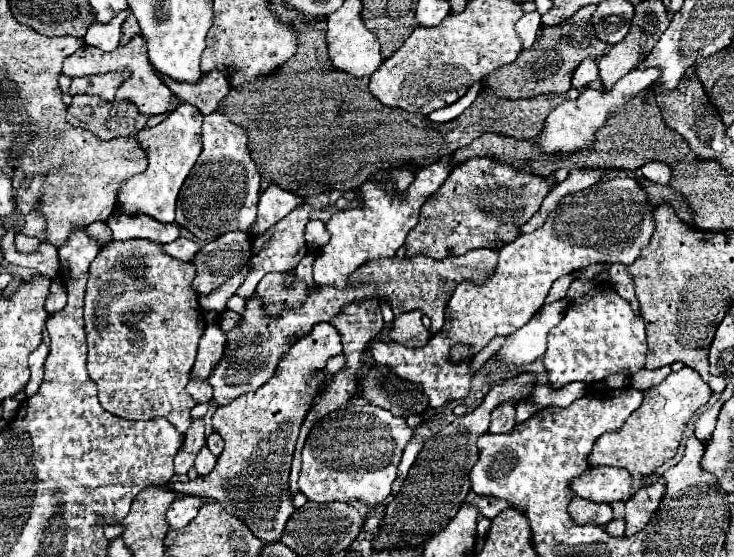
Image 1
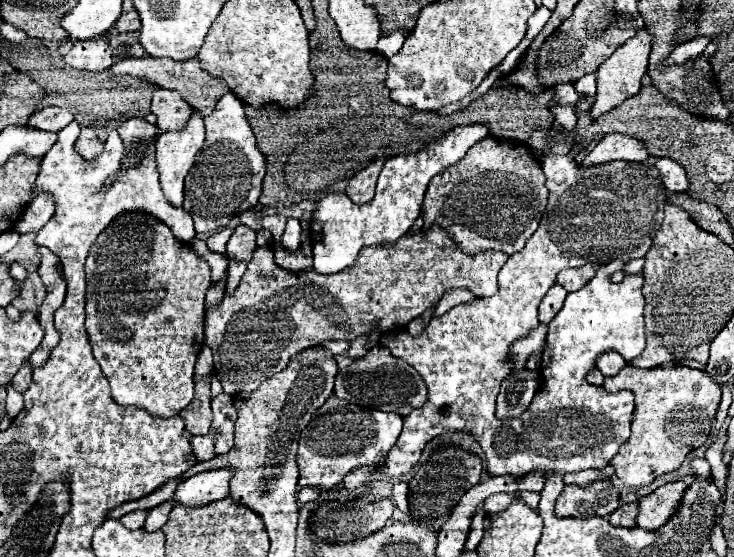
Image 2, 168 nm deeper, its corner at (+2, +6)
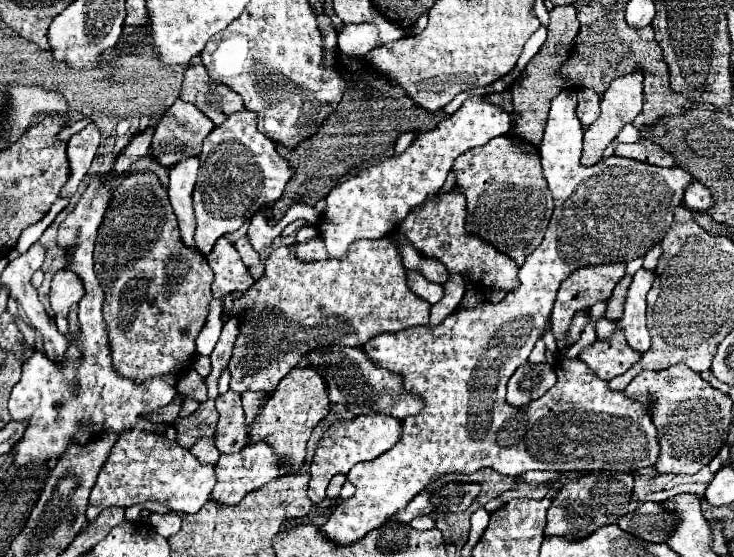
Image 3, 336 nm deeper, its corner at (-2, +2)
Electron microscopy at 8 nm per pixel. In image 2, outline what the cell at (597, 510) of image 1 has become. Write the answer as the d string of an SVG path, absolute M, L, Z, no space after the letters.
M596 480L588 486L564 486L554 514L560 518L608 516L620 506L620 492L612 480Z

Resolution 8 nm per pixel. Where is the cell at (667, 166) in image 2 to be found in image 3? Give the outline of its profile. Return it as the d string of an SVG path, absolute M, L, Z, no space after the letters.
M692 180L692 184L688 184L688 188L684 192L684 200L682 202L690 210L706 212L708 206L712 206L712 196L710 196L706 186L702 186L698 180Z

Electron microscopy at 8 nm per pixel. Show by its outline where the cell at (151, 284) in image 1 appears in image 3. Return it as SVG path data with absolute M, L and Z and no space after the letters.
M134 174L116 190L94 248L94 272L100 278L106 300L102 316L110 338L114 370L132 382L172 376L178 382L196 360L196 336L206 324L212 302L212 270L202 252L184 246L166 190L154 174Z

